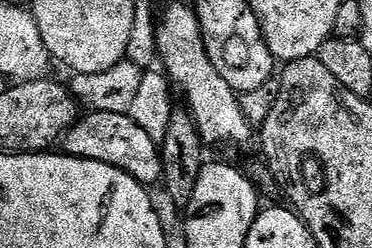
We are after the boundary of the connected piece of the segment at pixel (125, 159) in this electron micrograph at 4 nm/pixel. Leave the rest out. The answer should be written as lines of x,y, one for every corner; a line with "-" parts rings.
89,111
85,114
72,125
63,138
63,149
68,156
91,159
93,163
107,163
110,169
121,169
146,187
153,187
156,181
158,184
162,180
165,163
161,158
159,142
151,139
128,113
107,114

